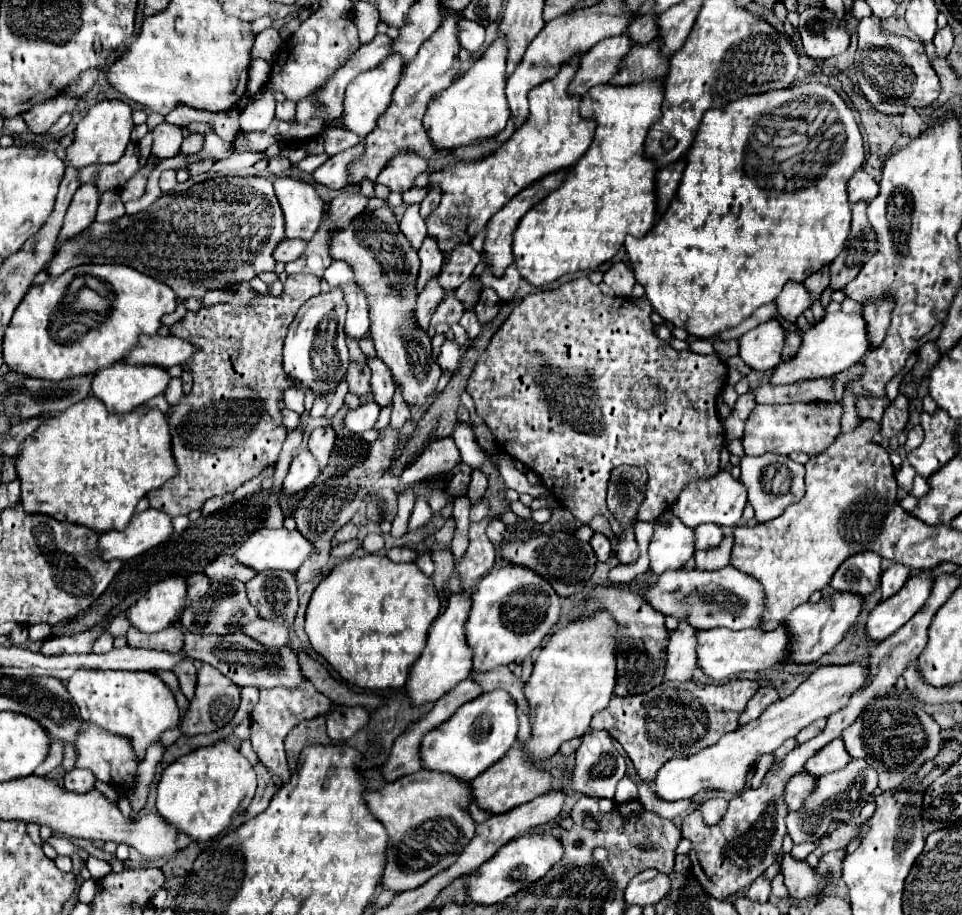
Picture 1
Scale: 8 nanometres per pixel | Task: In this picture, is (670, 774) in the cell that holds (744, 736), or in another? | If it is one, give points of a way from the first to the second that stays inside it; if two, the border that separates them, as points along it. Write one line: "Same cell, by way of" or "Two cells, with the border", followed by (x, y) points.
Same cell, by way of (713, 767)

